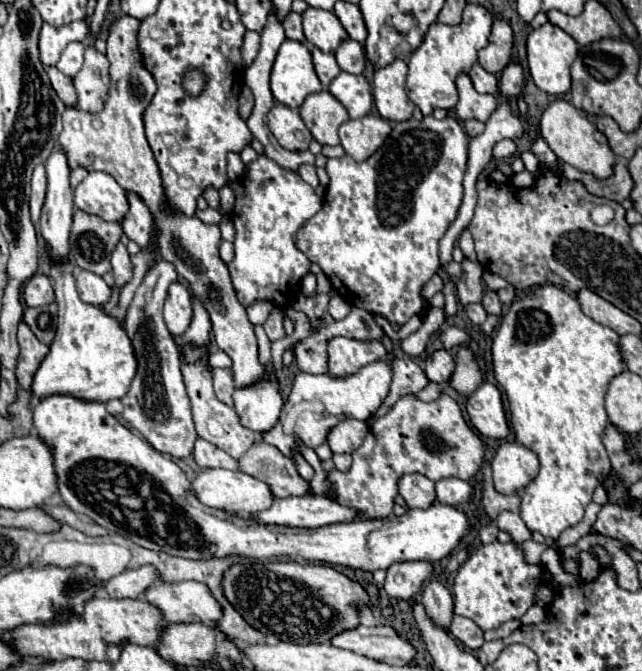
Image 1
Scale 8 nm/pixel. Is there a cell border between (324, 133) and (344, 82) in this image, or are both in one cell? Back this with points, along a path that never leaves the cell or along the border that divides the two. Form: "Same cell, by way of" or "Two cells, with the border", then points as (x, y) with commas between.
Two cells, with the border (327, 89), (334, 98), (337, 98), (344, 105), (344, 108), (348, 111), (349, 119)

